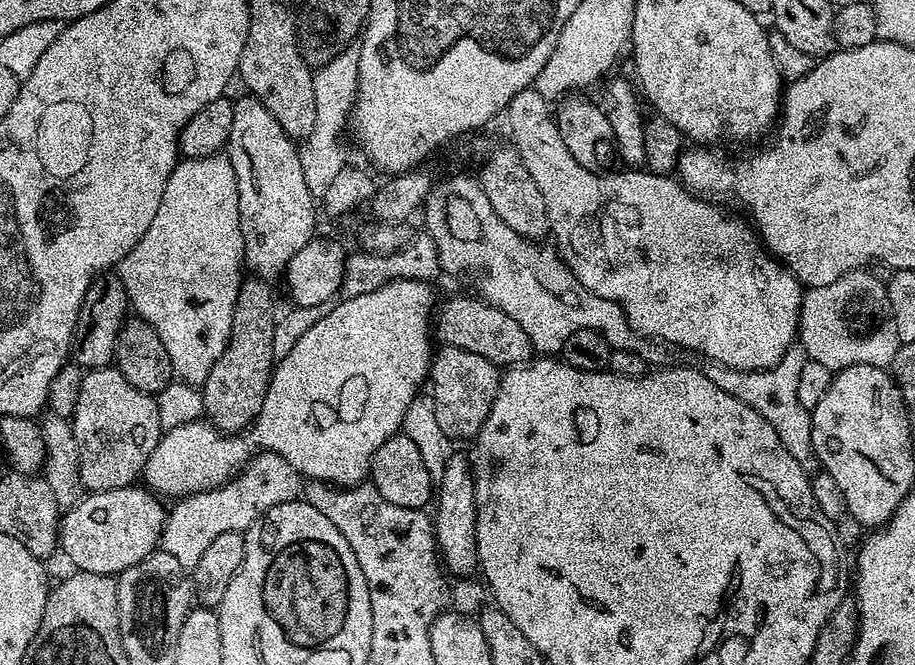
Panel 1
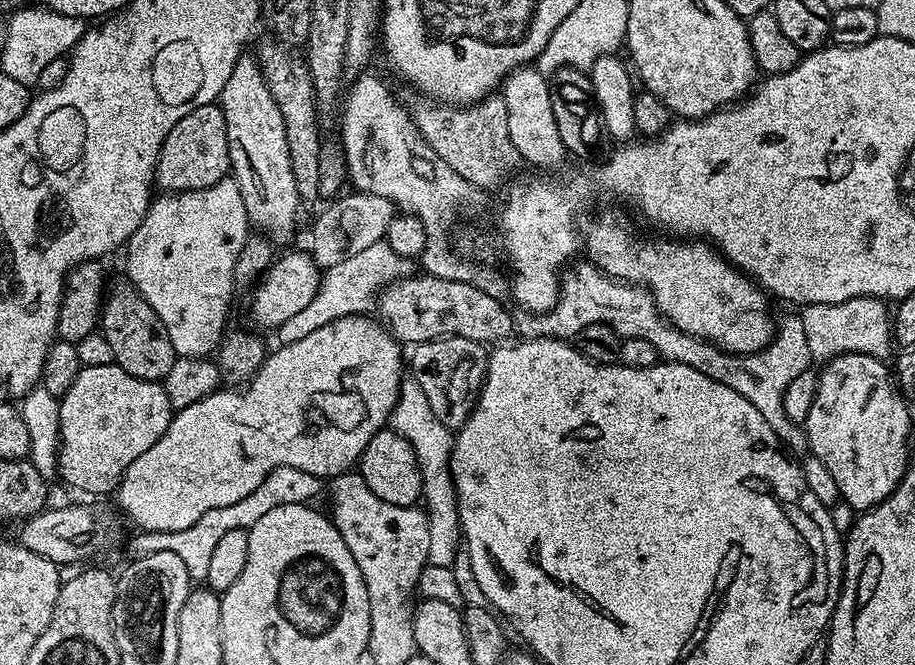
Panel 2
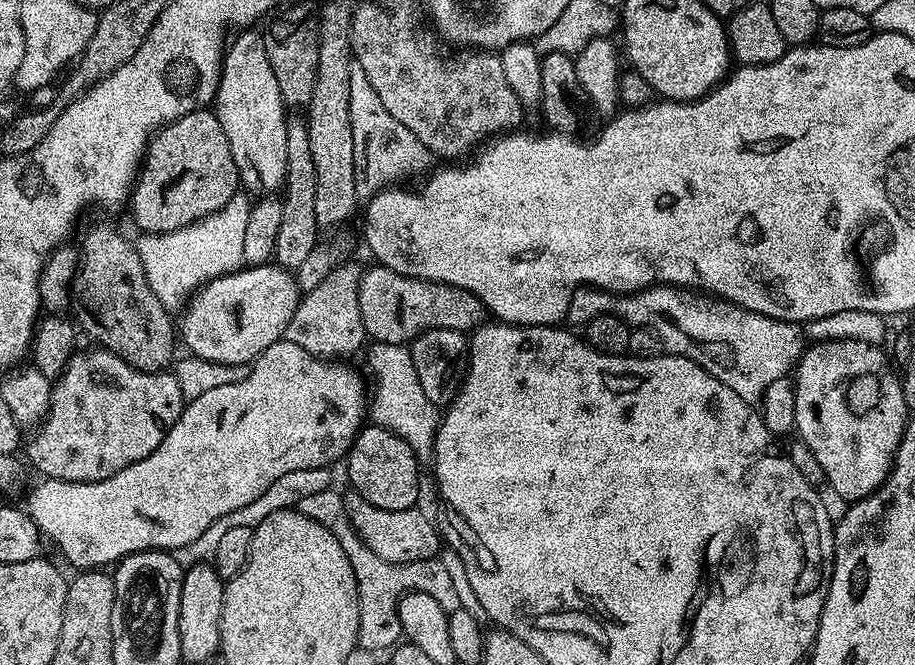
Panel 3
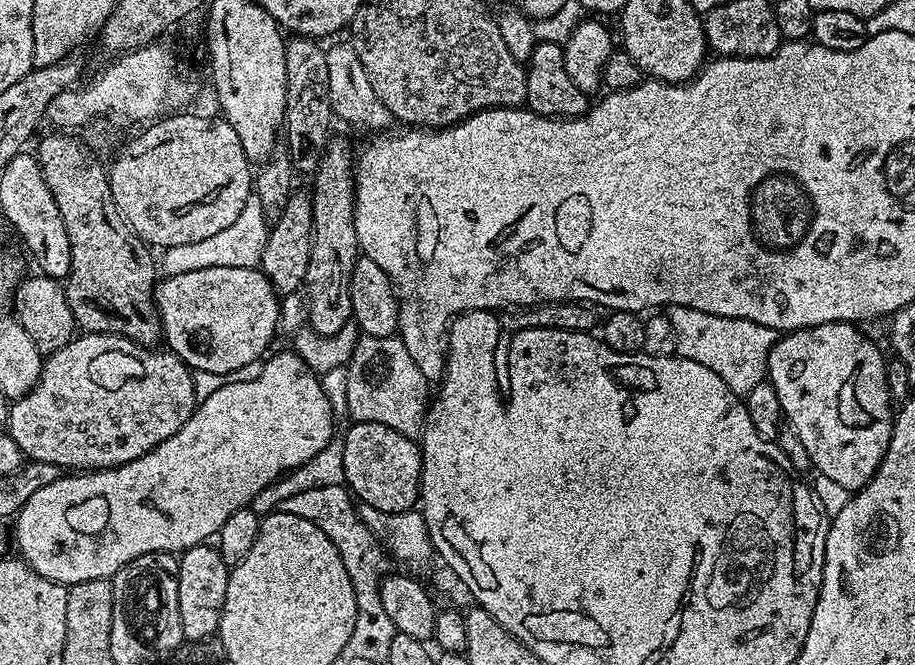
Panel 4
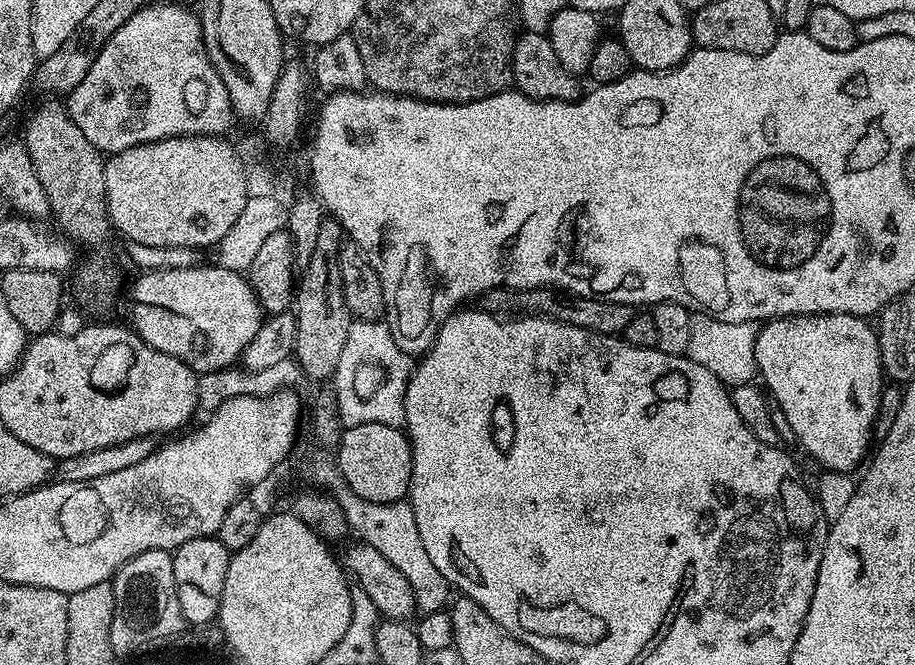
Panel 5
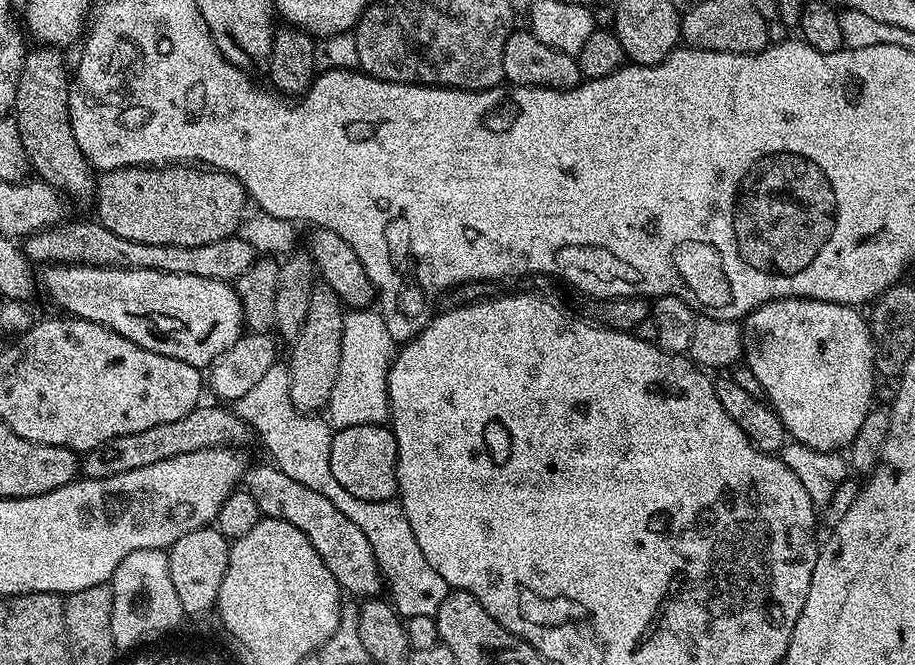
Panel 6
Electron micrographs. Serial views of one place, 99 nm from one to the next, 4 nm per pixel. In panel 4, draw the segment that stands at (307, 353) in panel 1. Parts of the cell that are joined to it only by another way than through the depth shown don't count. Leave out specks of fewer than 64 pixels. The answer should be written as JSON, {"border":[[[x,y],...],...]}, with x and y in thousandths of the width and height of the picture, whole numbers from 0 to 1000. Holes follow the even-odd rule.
{"border":[[[314,526],[306,529],[303,535],[294,534],[289,541],[289,555],[282,568],[273,568],[269,574],[256,574],[250,570],[242,576],[230,592],[230,598],[217,603],[210,620],[209,629],[199,639],[181,665],[177,665],[168,677],[164,677],[155,689],[151,689],[141,698],[130,698],[128,704],[110,704],[108,707],[96,707],[91,713],[70,713],[63,725],[55,725],[55,731],[49,731],[47,737],[42,737],[42,743],[33,747],[33,755],[24,761],[24,767],[17,771],[15,786],[15,818],[22,823],[21,835],[27,848],[33,850],[43,866],[55,869],[59,875],[78,881],[85,875],[98,875],[99,872],[117,872],[126,866],[128,857],[138,851],[146,839],[155,839],[155,833],[165,830],[187,830],[199,833],[213,818],[222,818],[235,808],[240,798],[243,785],[251,779],[261,764],[269,764],[274,759],[275,752],[293,728],[301,726],[311,711],[319,705],[329,702],[337,692],[345,684],[362,665],[364,656],[364,633],[361,605],[354,591],[355,579],[345,565],[346,561],[338,553],[334,543],[323,529]]]}

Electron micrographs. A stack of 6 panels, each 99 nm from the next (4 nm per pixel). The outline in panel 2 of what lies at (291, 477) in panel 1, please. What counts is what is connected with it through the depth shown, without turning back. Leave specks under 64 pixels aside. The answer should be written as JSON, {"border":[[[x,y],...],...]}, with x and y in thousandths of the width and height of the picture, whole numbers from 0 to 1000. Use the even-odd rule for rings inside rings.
{"border":[[[319,701],[302,702],[287,722],[278,741],[264,749],[263,755],[258,755],[256,761],[247,761],[236,767],[227,767],[212,788],[201,798],[188,800],[151,800],[140,815],[132,823],[133,842],[137,847],[144,847],[153,839],[160,839],[163,833],[186,830],[195,835],[203,850],[207,871],[219,875],[222,874],[226,853],[230,851],[231,830],[235,826],[235,817],[244,808],[248,798],[258,795],[275,794],[278,785],[282,785],[286,774],[293,773],[303,761],[326,759],[338,756],[350,737],[351,720],[332,707],[326,707]]]}

